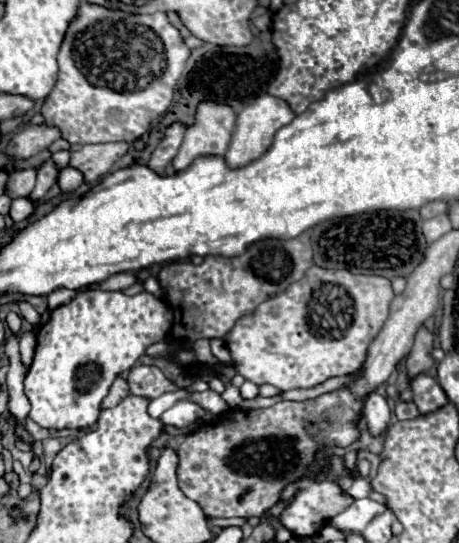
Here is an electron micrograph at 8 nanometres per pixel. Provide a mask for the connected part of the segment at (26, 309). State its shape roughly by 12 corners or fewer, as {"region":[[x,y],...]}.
{"region":[[18,301],[22,317],[40,325],[40,315],[28,301]]}

